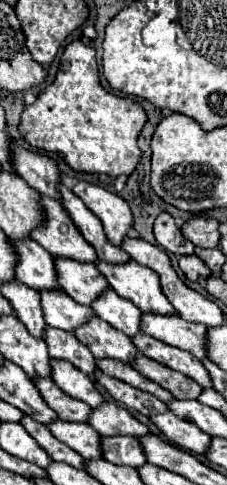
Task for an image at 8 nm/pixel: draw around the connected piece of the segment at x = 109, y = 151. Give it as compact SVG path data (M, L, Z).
M71 41L61 55L61 67L57 71L55 81L37 97L33 105L25 107L21 115L19 131L31 147L67 157L67 165L75 171L119 177L119 175L131 175L137 163L141 161L141 149L137 145L137 137L145 121L147 121L147 115L139 103L131 99L115 97L101 87L95 49L89 45L83 45L81 41Z

